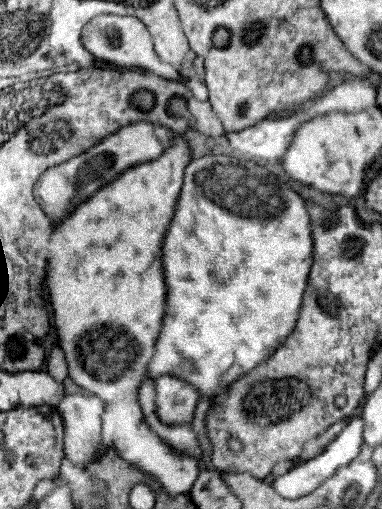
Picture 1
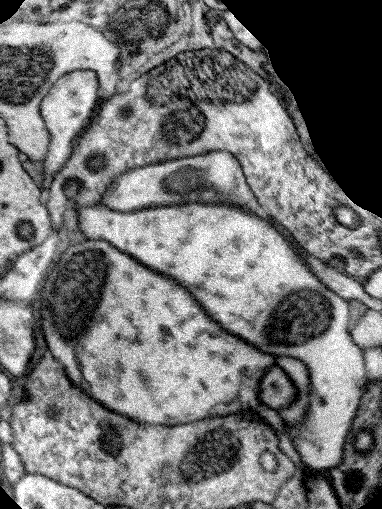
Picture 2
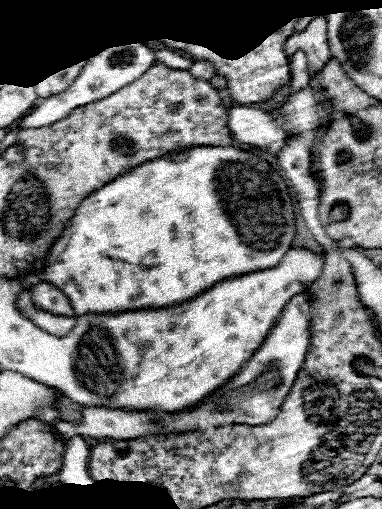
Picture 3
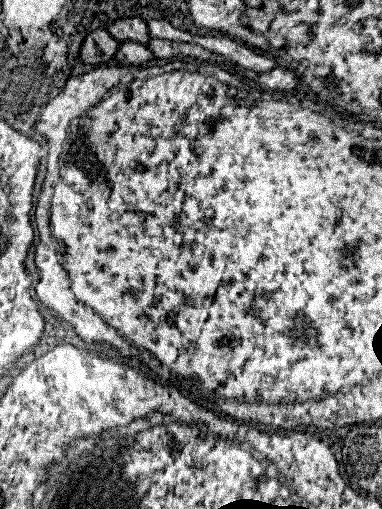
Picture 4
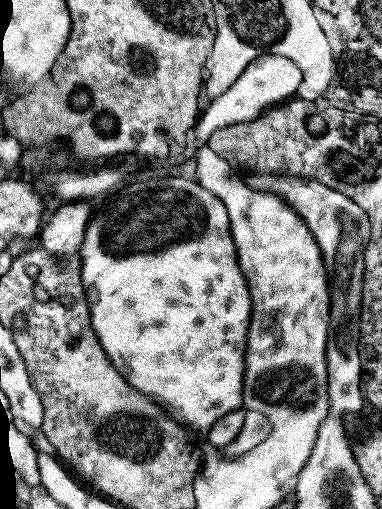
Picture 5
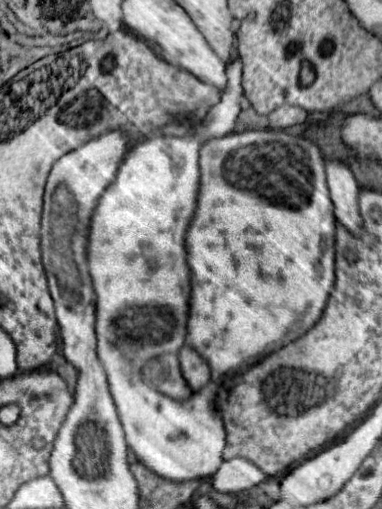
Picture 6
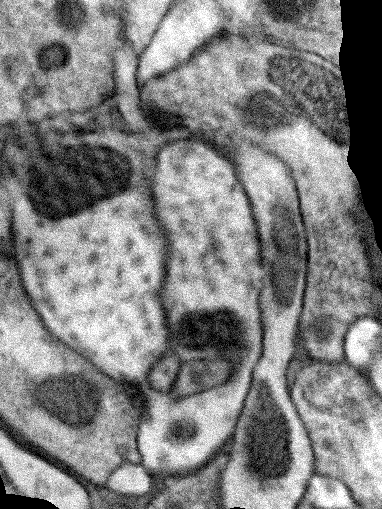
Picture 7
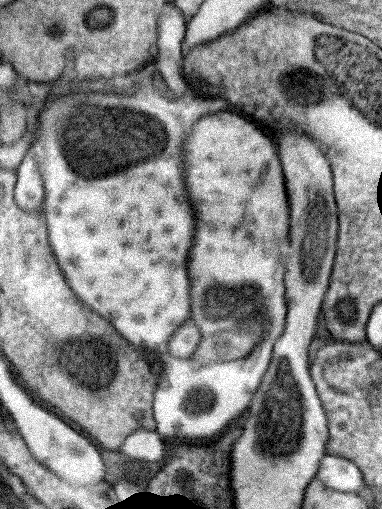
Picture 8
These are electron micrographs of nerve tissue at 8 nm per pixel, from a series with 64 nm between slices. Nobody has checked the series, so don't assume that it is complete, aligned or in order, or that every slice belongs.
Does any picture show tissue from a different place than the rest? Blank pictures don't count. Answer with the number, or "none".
4

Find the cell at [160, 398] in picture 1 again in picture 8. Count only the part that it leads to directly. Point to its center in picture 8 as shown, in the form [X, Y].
[184, 342]

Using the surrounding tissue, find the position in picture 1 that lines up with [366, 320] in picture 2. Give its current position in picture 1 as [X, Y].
[75, 402]

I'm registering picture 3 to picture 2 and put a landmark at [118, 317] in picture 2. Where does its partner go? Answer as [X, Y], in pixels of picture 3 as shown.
[204, 228]

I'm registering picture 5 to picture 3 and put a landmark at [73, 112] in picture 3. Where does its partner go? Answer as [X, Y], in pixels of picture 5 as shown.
[34, 387]

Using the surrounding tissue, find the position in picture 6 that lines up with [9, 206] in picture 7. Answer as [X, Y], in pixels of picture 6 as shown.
[335, 196]

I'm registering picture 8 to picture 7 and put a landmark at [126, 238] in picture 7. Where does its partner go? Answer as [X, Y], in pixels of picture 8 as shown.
[158, 204]

